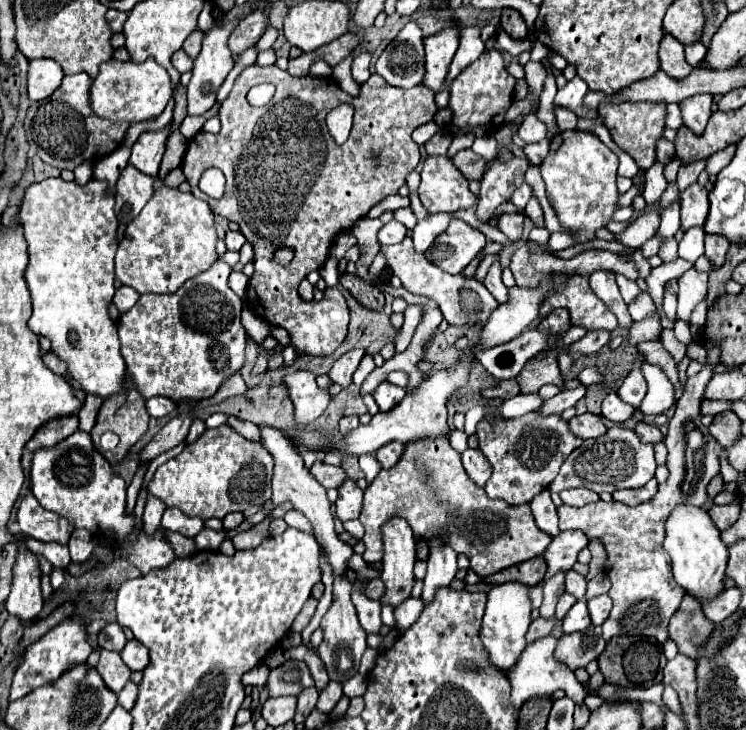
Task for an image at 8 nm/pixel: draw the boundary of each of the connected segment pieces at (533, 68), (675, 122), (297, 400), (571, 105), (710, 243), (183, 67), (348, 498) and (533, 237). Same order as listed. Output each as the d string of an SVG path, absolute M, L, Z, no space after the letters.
M528 61L528 63L524 65L524 69L526 69L526 81L528 81L528 85L530 85L532 95L534 95L534 97L540 97L542 85L544 85L544 79L546 79L544 67L542 67L540 63Z
M668 105L668 109L666 109L668 113L666 113L666 125L670 127L670 129L674 129L674 131L678 131L680 127L684 127L684 121L682 121L682 115L680 115L680 109L678 109L678 105Z
M296 371L286 375L286 385L294 403L298 425L308 425L326 411L330 395L326 389L316 385L316 377L310 371Z
M574 77L572 81L566 83L564 89L558 89L554 103L558 107L566 107L572 113L576 113L578 119L594 119L598 113L594 109L586 109L584 105L584 97L588 93L588 87L584 85L584 81L580 77Z
M706 235L706 251L704 251L704 255L712 263L712 269L718 269L718 267L724 265L726 251L728 251L726 237L722 237L722 235Z
M180 49L180 51L176 51L174 55L172 55L172 65L180 71L180 73L186 73L186 71L192 71L192 59Z
M346 479L338 487L338 499L336 499L336 517L340 521L358 519L362 509L362 489L356 485L356 481Z
M534 227L530 231L530 235L528 235L528 241L530 243L536 243L542 249L544 249L544 245L548 245L548 239L550 239L550 233L546 229L538 229L538 227Z

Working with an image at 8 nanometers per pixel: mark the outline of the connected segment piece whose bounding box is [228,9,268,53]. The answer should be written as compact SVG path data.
M262 9L250 13L246 19L242 19L242 23L238 23L238 27L234 29L234 33L228 39L230 51L232 53L242 53L248 47L254 47L258 43L258 39L262 37L262 31L266 31L266 15Z

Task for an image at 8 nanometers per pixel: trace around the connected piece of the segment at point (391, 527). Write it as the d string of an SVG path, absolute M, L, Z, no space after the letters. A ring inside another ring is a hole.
M392 519L382 527L384 533L384 559L380 579L386 585L386 591L380 599L382 605L398 607L410 597L414 585L414 561L416 561L416 543L412 529L402 519Z

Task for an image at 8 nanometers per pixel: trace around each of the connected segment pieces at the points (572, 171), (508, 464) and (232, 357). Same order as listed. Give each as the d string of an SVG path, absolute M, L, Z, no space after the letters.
M562 131L550 141L550 155L540 171L546 181L546 193L566 231L578 237L578 243L594 239L594 231L610 223L616 211L618 157L590 131Z
M526 413L516 419L502 419L498 425L480 421L476 425L480 449L492 465L492 477L486 483L486 495L490 499L502 499L510 505L528 503L534 495L548 489L550 481L558 475L562 461L582 445L580 437L574 437L568 429L568 421L560 415L542 417L540 413Z
M218 259L208 271L186 281L176 293L140 295L138 303L130 311L122 313L118 321L122 357L126 361L128 373L146 399L154 395L168 397L174 403L180 403L180 399L210 399L228 377L242 369L246 331L240 323L240 311L244 301L228 287L230 273L232 267Z

